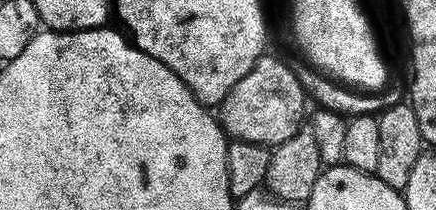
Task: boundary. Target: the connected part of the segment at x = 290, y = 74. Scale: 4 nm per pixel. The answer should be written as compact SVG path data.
M263 56L256 60L252 72L248 72L248 76L244 76L244 80L240 80L232 92L228 92L220 107L220 121L222 129L231 139L239 138L273 148L284 144L284 140L303 129L308 114L308 95L294 74L294 66L270 57Z

